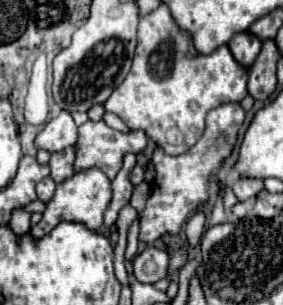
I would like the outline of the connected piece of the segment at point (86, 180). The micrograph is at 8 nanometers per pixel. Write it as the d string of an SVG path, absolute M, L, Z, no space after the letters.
M93 167L93 169L87 169L87 171L75 173L73 177L69 177L67 181L57 185L53 199L47 203L47 207L43 211L43 219L35 227L31 227L31 237L35 241L45 237L61 221L83 223L87 229L97 231L103 225L103 213L105 213L109 203L111 203L111 181L107 179L107 175L101 169Z

